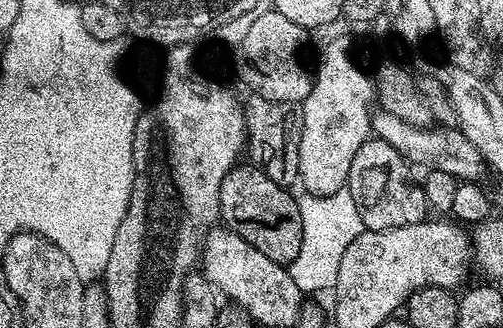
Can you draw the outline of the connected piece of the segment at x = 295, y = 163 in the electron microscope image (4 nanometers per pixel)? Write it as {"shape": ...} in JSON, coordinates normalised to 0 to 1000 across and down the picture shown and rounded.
{"shape":[[[509,290],[497,299],[483,320],[491,372],[491,466],[547,558],[588,567],[594,552],[594,442],[602,412],[596,329],[581,308],[549,308]]]}

